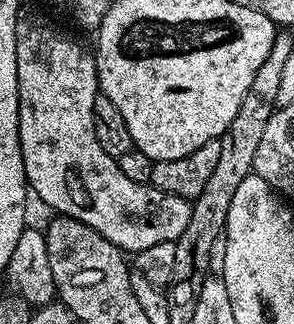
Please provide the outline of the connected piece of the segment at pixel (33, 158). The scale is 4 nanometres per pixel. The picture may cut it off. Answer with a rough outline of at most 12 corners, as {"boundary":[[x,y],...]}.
{"boundary":[[20,28],[20,149],[51,211],[128,254],[192,205],[94,134],[96,62]]}

